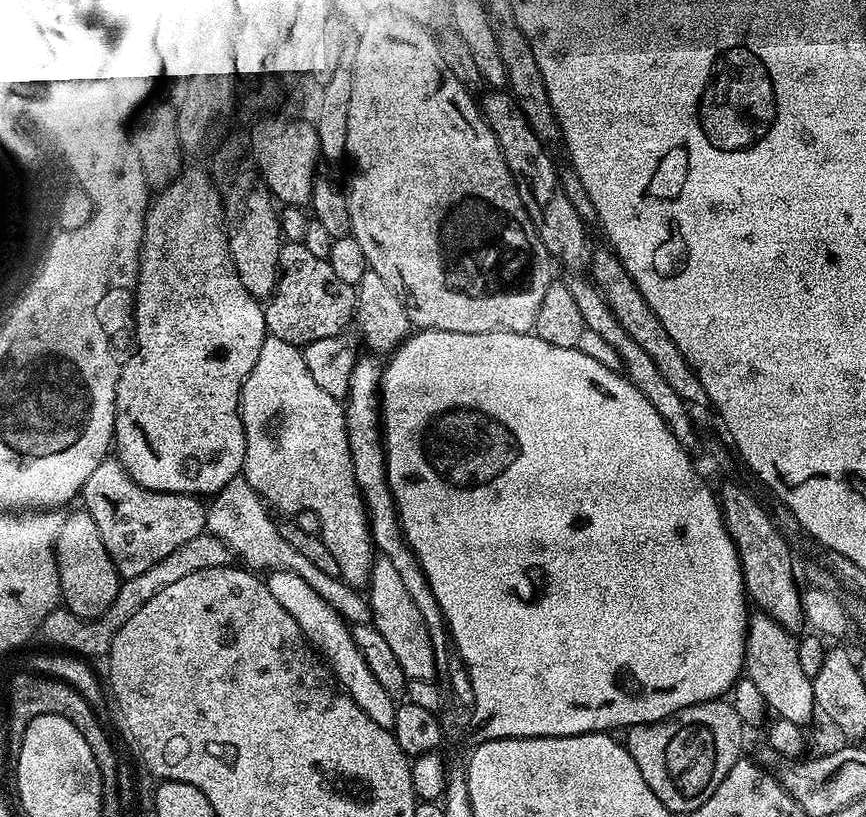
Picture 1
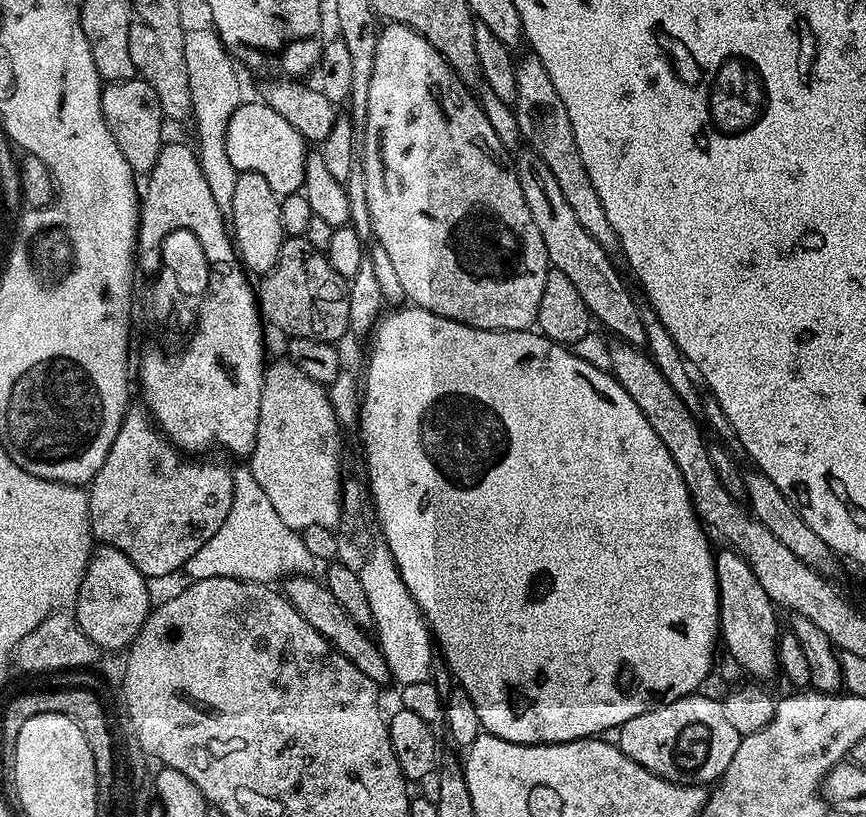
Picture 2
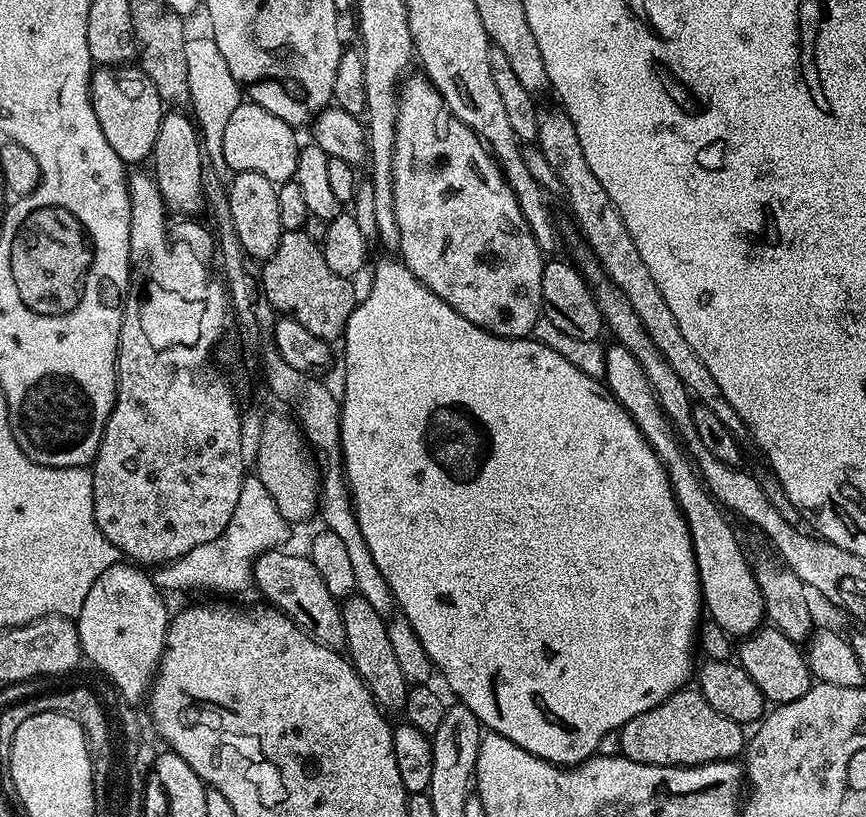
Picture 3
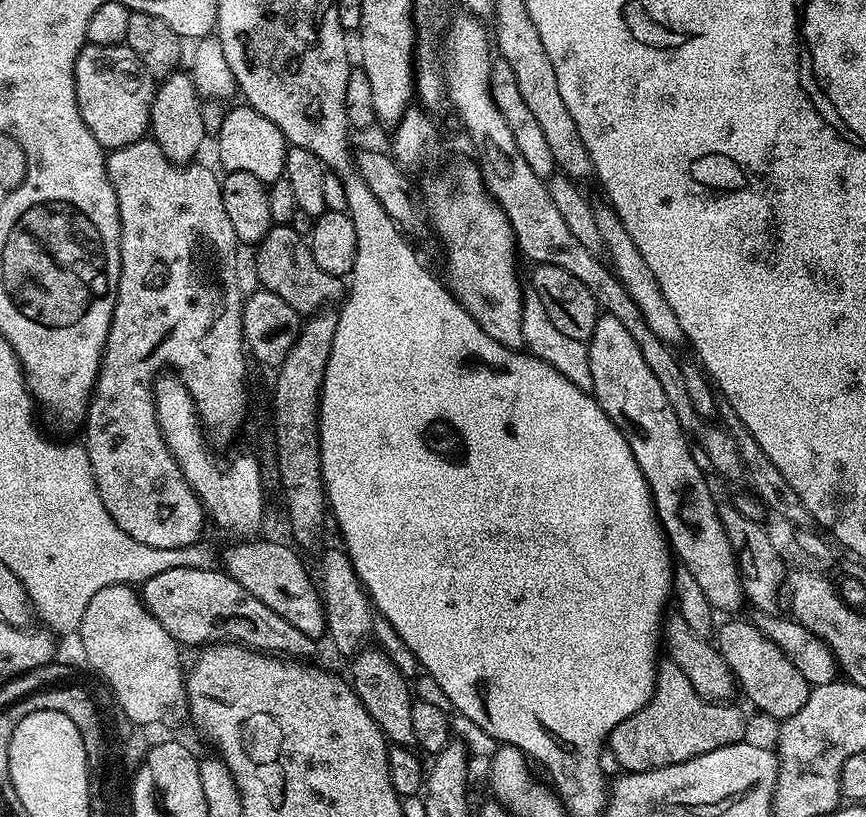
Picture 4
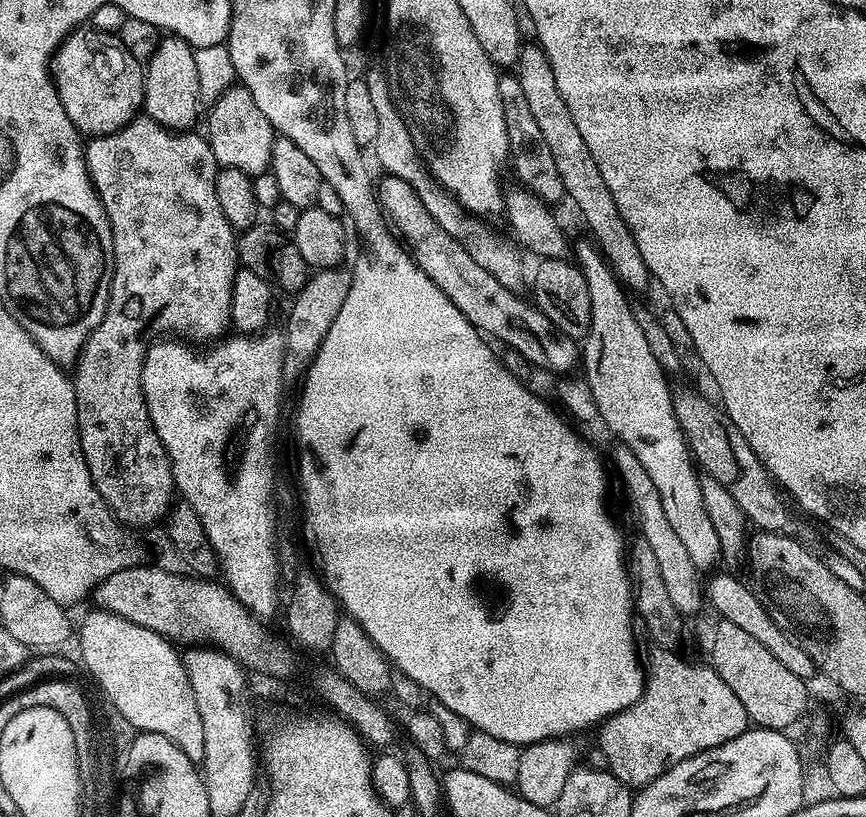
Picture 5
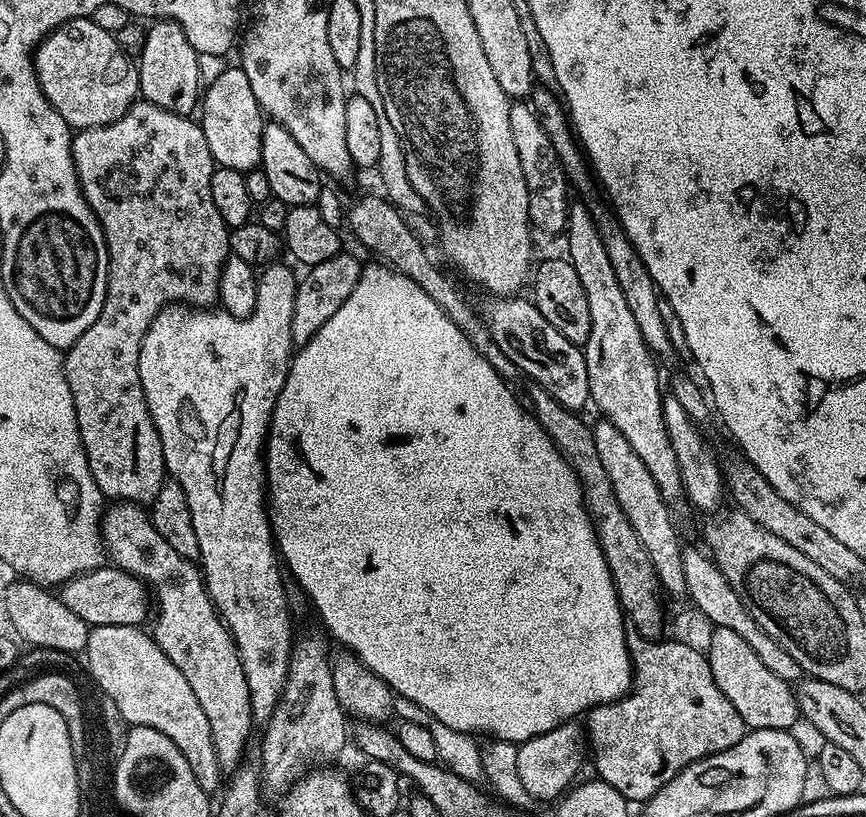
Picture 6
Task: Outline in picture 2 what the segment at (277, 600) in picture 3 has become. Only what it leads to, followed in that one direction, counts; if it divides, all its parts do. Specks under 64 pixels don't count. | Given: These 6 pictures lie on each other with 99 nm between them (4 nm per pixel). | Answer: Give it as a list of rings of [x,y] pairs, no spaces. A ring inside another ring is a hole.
[[[292,574],[283,581],[282,595],[291,602],[294,610],[298,610],[298,614],[302,614],[302,618],[306,618],[306,622],[310,622],[310,626],[314,626],[314,630],[318,630],[318,634],[322,634],[322,638],[326,638],[336,651],[350,662],[354,662],[354,666],[358,666],[358,670],[362,670],[362,674],[366,674],[366,678],[370,678],[377,686],[391,685],[393,679],[390,674],[390,666],[386,666],[386,658],[380,653],[379,647],[370,639],[369,633],[365,629],[359,628],[350,618],[350,614],[346,614],[346,610],[342,610],[342,602],[338,602],[338,598],[334,598],[334,594],[330,594],[327,583],[320,581],[319,584],[316,579],[315,575]]]

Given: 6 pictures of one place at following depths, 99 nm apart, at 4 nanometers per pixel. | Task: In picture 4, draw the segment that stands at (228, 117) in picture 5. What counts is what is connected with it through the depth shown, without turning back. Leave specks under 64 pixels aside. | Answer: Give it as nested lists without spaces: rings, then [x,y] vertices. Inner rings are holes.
[[[241,106],[230,109],[226,114],[224,112],[215,136],[216,152],[220,155],[220,164],[225,173],[254,174],[254,178],[261,180],[265,186],[273,184],[278,177],[284,175],[286,154],[290,145],[285,140],[282,130],[278,130],[278,126],[270,122],[270,118],[258,114],[258,110]]]

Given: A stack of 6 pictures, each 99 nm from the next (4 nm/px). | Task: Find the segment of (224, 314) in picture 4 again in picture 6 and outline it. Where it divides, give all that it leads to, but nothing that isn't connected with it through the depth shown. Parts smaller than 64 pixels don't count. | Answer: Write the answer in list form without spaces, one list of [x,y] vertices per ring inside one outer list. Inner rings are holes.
[[[140,98],[130,106],[130,110],[126,110],[126,114],[122,114],[122,118],[118,118],[118,122],[110,122],[106,126],[79,129],[72,137],[72,157],[84,201],[88,203],[90,210],[98,218],[104,231],[104,241],[108,247],[108,293],[98,318],[94,318],[94,326],[90,326],[90,330],[86,330],[86,334],[82,334],[82,338],[78,338],[78,342],[74,342],[72,347],[64,352],[64,373],[66,374],[66,382],[70,382],[82,446],[86,450],[90,474],[94,474],[94,482],[98,486],[98,490],[112,502],[148,506],[151,505],[158,490],[166,482],[166,469],[162,454],[162,442],[158,438],[158,430],[152,421],[152,415],[142,390],[142,382],[138,378],[138,354],[142,346],[142,338],[146,334],[150,322],[154,322],[154,318],[162,308],[177,302],[183,302],[188,306],[212,306],[217,303],[220,295],[220,275],[224,269],[224,263],[227,262],[230,255],[228,247],[230,229],[227,224],[222,222],[222,214],[218,214],[218,210],[214,207],[214,198],[210,194],[210,178],[214,161],[210,154],[210,146],[206,146],[206,134],[202,134],[199,123],[195,119],[179,116],[170,110],[162,110],[162,106],[154,106],[150,101]]]

